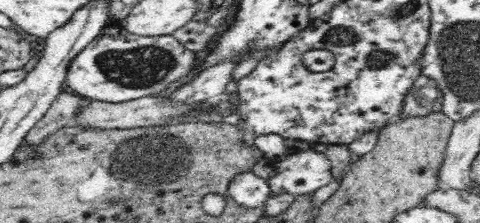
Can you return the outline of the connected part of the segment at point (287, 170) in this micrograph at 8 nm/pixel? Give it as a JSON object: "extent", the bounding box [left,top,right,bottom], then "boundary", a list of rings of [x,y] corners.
{"extent":[266,145,331,196],"boundary":[[[311,145],[306,151],[292,150],[280,157],[266,158],[276,174],[266,179],[270,195],[282,192],[301,196],[312,194],[320,188],[331,187],[331,161],[325,152],[319,153]]]}

